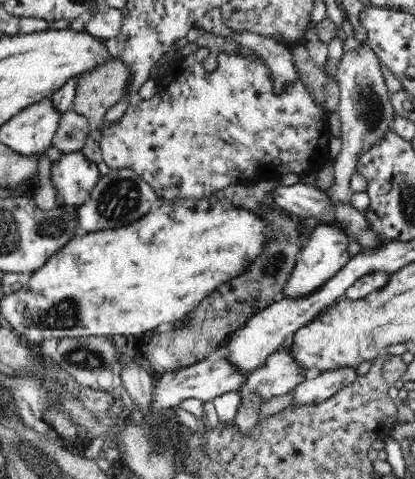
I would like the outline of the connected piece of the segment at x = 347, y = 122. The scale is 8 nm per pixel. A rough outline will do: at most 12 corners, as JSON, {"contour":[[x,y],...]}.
{"contour":[[369,44],[339,60],[342,149],[331,160],[332,206],[351,201],[358,159],[395,112]]}

